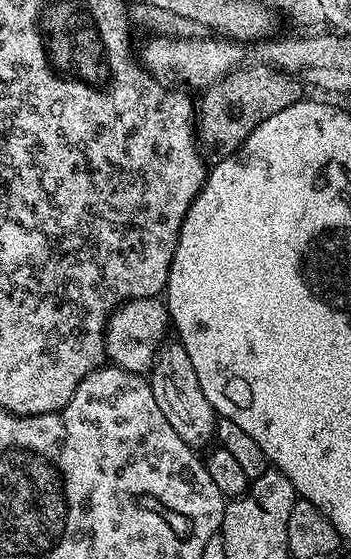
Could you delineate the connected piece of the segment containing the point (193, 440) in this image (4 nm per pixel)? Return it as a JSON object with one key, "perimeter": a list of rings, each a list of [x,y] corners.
{"perimeter":[[[179,343],[169,344],[162,344],[147,380],[151,391],[155,391],[155,403],[159,403],[159,411],[163,411],[167,423],[175,427],[179,439],[183,439],[183,443],[192,449],[201,451],[214,444],[219,418],[211,403],[207,403],[203,387],[199,387],[199,375],[195,375],[195,367],[191,367],[191,359],[185,348]]]}

